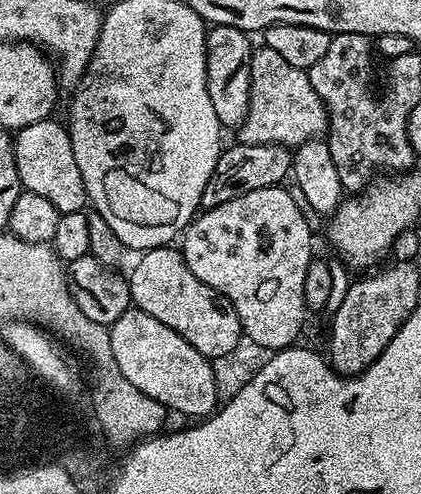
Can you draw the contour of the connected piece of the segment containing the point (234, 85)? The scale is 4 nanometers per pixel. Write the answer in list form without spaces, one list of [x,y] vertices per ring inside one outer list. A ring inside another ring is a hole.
[[[217,24],[207,29],[207,85],[209,102],[213,105],[220,125],[227,130],[238,129],[251,101],[252,37],[237,30],[237,26]]]

